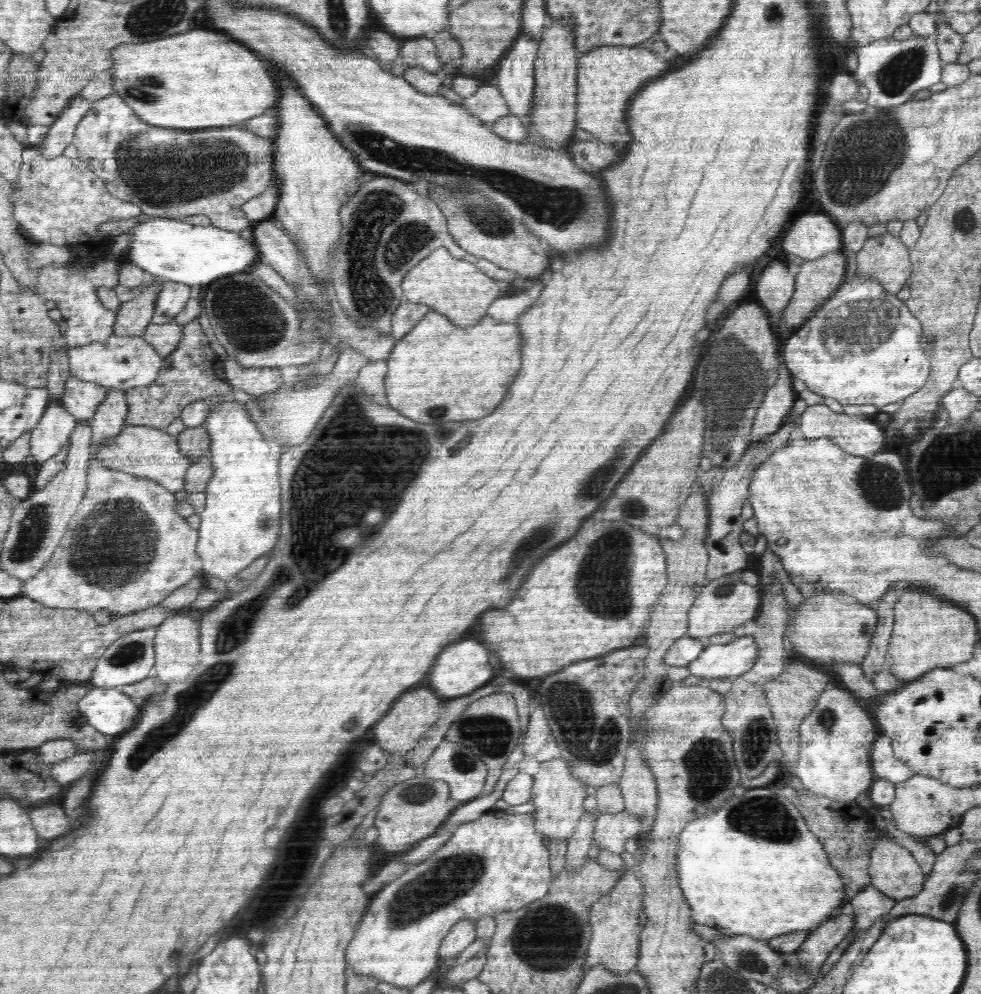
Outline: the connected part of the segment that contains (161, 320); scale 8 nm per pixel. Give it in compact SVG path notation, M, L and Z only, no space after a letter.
M164 279L159 285L154 314L150 322L156 325L170 323L178 313L184 310L186 303L191 299L190 287Z

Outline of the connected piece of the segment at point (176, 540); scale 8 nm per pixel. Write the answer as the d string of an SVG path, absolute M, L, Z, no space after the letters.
M108 389L105 399L90 420L91 458L88 462L87 488L83 499L76 514L68 522L58 548L36 576L23 583L21 595L50 608L72 608L92 614L102 609L108 610L112 616L121 617L157 606L177 587L181 587L192 579L192 576L195 578L202 572L201 558L196 552L198 531L188 525L186 518L175 513L178 501L174 498L174 493L152 479L106 468L95 458L99 446L124 428L126 415L126 393L122 389Z

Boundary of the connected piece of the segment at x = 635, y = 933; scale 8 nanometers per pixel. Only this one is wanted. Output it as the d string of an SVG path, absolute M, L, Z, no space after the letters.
M628 869L616 882L616 886L600 897L590 908L592 936L588 942L584 968L585 973L595 966L604 966L609 972L624 974L635 970L639 959L640 933L638 923L642 912L644 887L635 872Z

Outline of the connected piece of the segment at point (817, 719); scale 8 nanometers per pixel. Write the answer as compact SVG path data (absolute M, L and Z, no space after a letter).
M828 683L823 690L816 707L799 727L799 758L795 767L795 776L800 778L803 788L814 794L826 796L839 801L854 802L862 792L868 793L876 776L871 766L873 742L879 737L880 731L870 714L859 704L860 700L846 690L840 690Z

